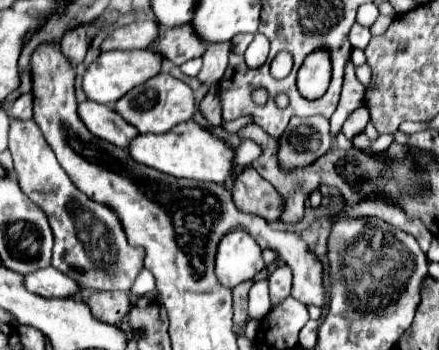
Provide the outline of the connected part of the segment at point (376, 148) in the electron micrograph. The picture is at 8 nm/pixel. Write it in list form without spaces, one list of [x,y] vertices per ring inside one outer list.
[[[379,135],[379,137],[371,144],[368,154],[372,157],[380,154],[384,149],[388,148],[388,145],[392,143],[392,135]]]

